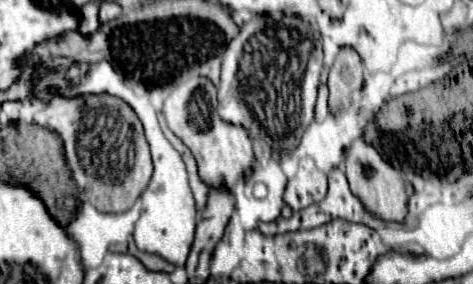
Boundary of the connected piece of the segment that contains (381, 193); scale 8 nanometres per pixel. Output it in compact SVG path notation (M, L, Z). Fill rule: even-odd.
M355 140L353 146L345 152L347 156L347 180L351 186L351 192L365 204L365 210L375 214L377 218L385 222L403 222L407 216L407 186L403 180L403 172L395 170L391 164L387 164L373 146L365 144L363 140Z

